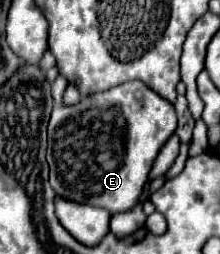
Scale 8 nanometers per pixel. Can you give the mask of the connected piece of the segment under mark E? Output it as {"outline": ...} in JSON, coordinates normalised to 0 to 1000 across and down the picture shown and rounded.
{"outline":[[[645,319],[382,382],[327,421],[255,421],[218,484],[227,728],[327,791],[473,815],[500,839],[582,831],[627,799],[673,673],[791,516],[791,413]]]}

